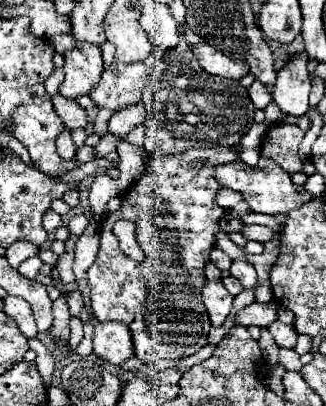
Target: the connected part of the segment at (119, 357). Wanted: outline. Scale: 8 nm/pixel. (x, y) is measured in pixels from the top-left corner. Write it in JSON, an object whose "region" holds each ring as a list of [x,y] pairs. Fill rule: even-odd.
{"region":[[[97,322],[93,334],[93,352],[105,362],[117,366],[133,356],[133,340],[123,322]]]}

